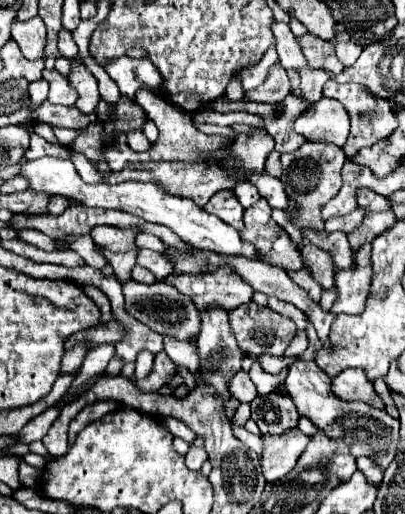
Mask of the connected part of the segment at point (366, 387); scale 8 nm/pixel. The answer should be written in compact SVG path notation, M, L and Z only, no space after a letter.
M346 368L338 376L332 378L332 392L340 400L360 400L370 404L372 408L384 408L382 400L376 396L372 382L366 380L360 368Z

